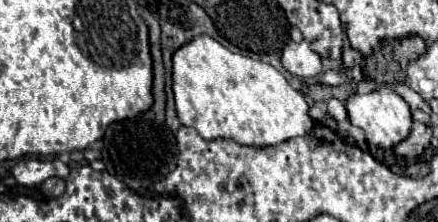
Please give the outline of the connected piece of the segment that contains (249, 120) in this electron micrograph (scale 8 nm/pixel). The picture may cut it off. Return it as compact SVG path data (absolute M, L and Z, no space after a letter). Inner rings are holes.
M196 35L176 49L172 55L172 91L176 101L176 113L182 125L194 127L204 139L234 139L242 145L276 145L296 135L312 133L314 119L308 117L308 103L300 91L296 91L284 75L264 61L256 61L238 53L228 51L224 45L214 41L208 35Z

